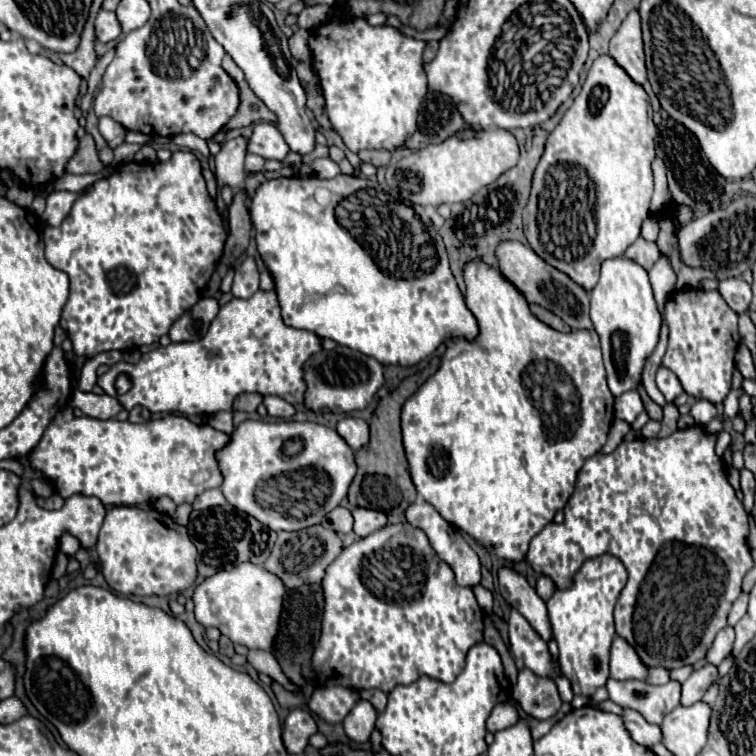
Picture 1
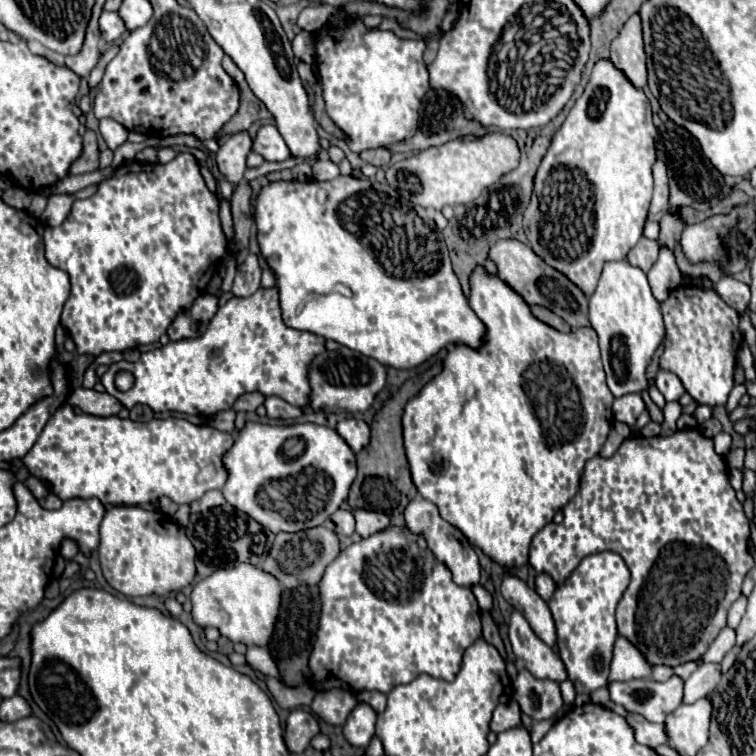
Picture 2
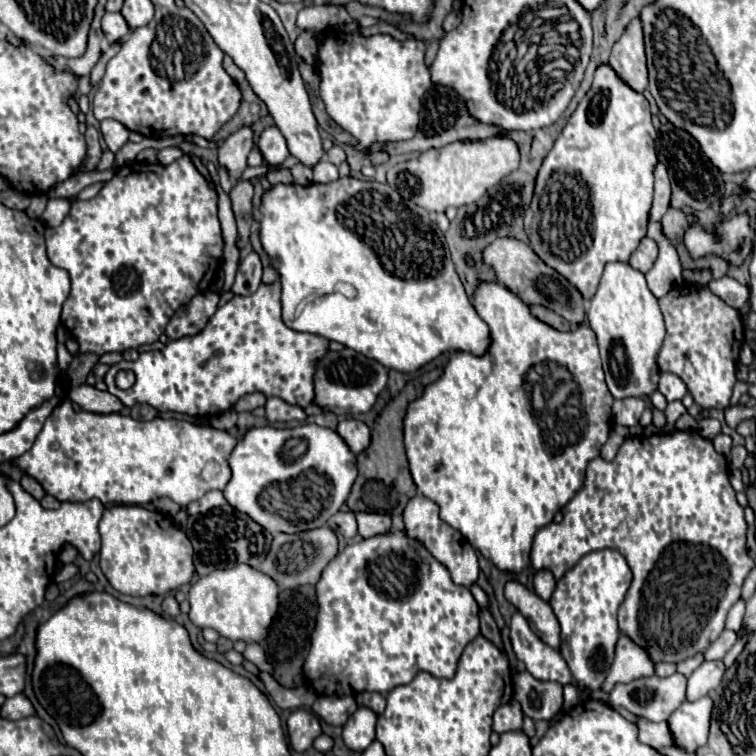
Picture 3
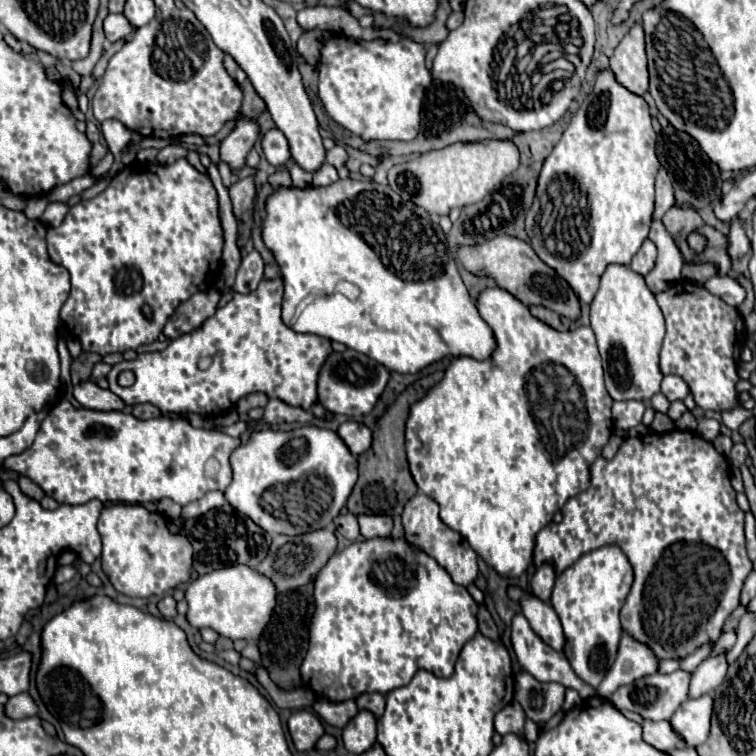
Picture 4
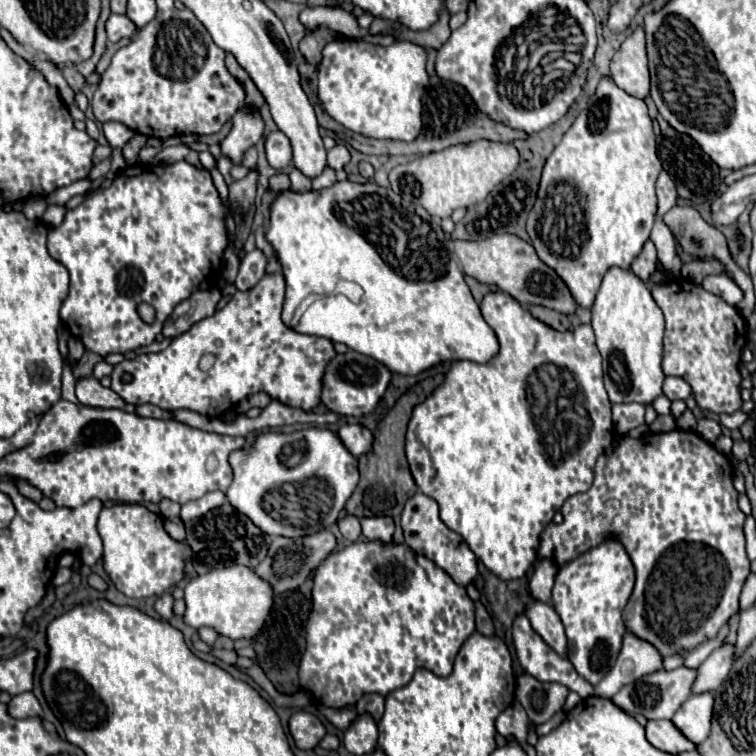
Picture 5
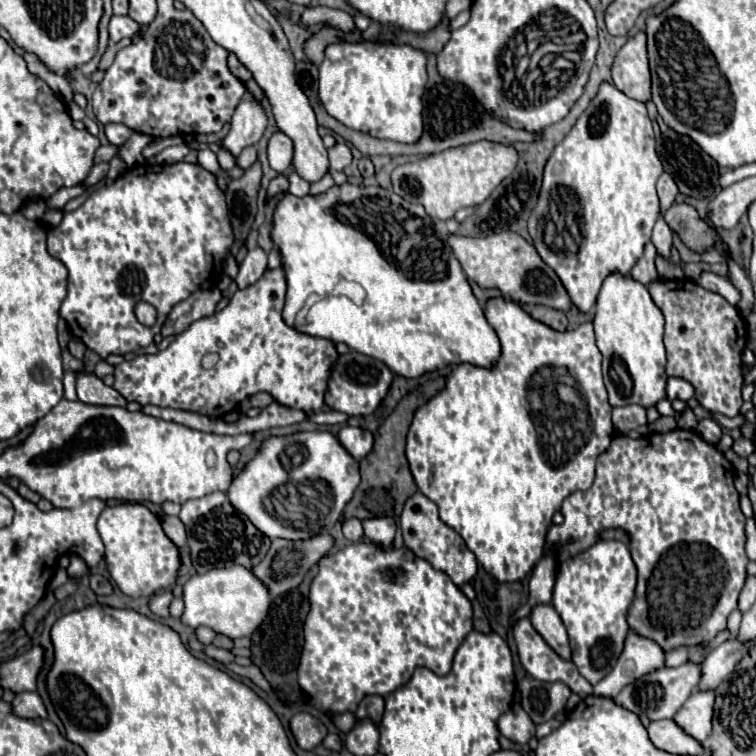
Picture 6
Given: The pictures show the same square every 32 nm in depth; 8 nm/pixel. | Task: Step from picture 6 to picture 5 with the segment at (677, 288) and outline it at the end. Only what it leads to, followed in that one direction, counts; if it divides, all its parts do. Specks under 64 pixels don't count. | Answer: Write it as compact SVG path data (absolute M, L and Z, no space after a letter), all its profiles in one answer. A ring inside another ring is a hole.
M686 278L670 280L664 286L654 286L652 296L666 318L662 360L664 374L684 378L692 386L692 396L702 410L716 414L736 412L742 406L742 376L738 364L746 342L744 318L740 312L726 304L720 296L700 288Z

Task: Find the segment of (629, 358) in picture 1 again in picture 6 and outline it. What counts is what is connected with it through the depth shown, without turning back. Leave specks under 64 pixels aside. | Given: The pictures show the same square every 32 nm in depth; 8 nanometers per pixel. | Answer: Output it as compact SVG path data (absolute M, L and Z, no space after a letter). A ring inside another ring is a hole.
M612 272L598 294L594 308L594 332L596 344L604 356L602 372L608 398L612 406L640 404L644 408L654 406L658 400L666 398L666 352L662 344L664 334L664 316L656 308L648 288L638 280L632 280L630 274Z

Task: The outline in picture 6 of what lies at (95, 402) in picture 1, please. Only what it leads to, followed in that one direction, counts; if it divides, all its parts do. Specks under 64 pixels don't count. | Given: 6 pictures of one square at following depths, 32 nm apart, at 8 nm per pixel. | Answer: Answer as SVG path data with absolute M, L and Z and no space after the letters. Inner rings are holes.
M78 374L76 376L76 392L78 400L92 406L126 406L126 400L110 386L104 386L100 378L94 374Z

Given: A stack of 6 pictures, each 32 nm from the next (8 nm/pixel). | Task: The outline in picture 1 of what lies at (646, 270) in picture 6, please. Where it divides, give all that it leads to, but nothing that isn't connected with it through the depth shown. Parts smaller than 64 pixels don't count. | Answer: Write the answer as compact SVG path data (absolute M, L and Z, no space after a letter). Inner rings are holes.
M638 238L634 244L628 246L628 250L624 252L626 258L632 258L634 262L642 264L646 270L650 270L654 266L654 262L660 258L660 252L656 248L654 242L646 242L644 238Z

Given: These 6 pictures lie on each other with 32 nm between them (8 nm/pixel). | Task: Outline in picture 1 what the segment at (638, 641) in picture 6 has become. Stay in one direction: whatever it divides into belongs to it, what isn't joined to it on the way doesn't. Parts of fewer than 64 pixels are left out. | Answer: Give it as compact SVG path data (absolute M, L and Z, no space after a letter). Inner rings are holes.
M620 636L610 648L610 678L614 680L644 680L648 668L640 662L636 650Z

